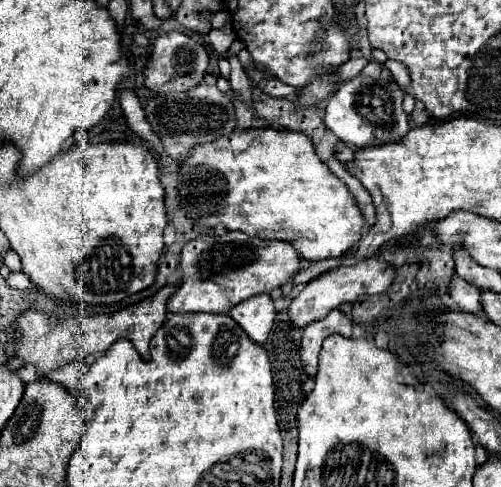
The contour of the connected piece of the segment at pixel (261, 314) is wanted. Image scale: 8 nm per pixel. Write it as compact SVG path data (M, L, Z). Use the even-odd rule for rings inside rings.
M269 294L265 296L253 296L253 300L245 300L245 304L239 304L229 312L229 316L247 332L247 336L263 346L267 342L267 336L273 328L275 320L275 306Z

